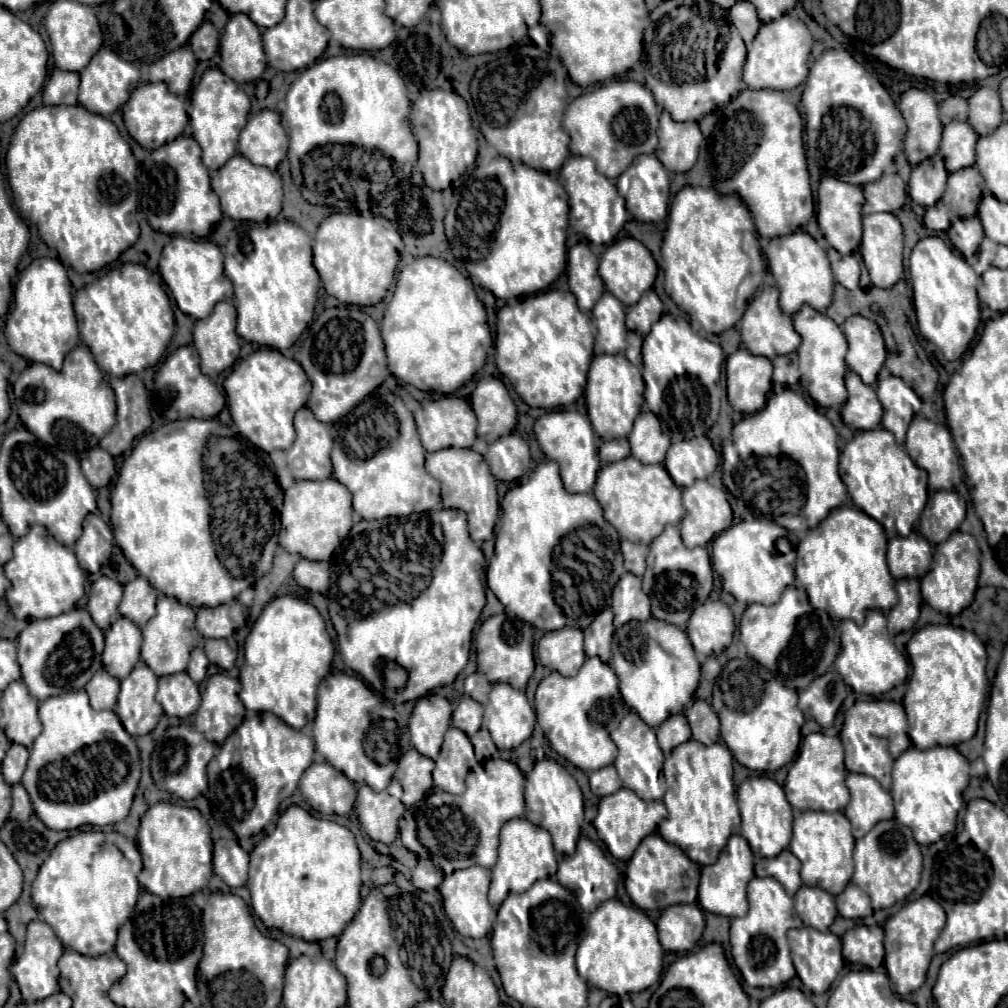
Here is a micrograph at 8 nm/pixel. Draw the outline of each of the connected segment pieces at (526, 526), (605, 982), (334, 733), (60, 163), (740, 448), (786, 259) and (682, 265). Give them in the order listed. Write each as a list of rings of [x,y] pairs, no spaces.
[[[548,460],[540,464],[530,478],[508,490],[502,500],[500,532],[496,536],[494,558],[488,564],[488,588],[504,604],[508,612],[540,630],[560,630],[568,626],[568,616],[552,598],[552,550],[568,532],[596,524],[612,536],[612,546],[618,548],[618,532],[604,520],[602,508],[592,494],[570,494],[564,490],[558,464]]]
[[[614,898],[606,900],[590,914],[588,934],[576,952],[576,968],[590,986],[624,996],[630,992],[642,992],[656,984],[662,974],[662,958],[664,950],[658,942],[654,922],[642,910]]]
[[[328,674],[318,688],[318,708],[314,718],[314,742],[316,750],[330,762],[334,768],[340,768],[356,784],[368,784],[370,788],[384,790],[396,771],[397,763],[386,765],[372,762],[362,748],[364,734],[372,721],[394,719],[395,710],[382,697],[366,686],[360,678],[348,674]]]
[[[80,104],[40,106],[28,112],[16,126],[6,152],[8,182],[20,216],[34,222],[40,238],[58,252],[60,262],[80,274],[104,268],[138,240],[140,228],[134,222],[138,206],[136,168],[138,162],[112,120],[92,114]]]
[[[790,388],[784,389],[780,394],[772,394],[760,412],[746,416],[734,426],[731,442],[724,445],[721,451],[723,476],[726,454],[730,458],[736,452],[738,452],[738,458],[742,460],[750,456],[786,454],[800,464],[800,468],[806,474],[806,504],[802,508],[802,514],[806,516],[810,528],[818,526],[832,510],[840,508],[848,498],[844,482],[840,480],[840,474],[838,474],[840,452],[838,452],[836,428],[818,408],[808,404],[802,394]]]
[[[794,232],[792,236],[774,238],[766,250],[768,268],[780,290],[780,308],[784,314],[794,314],[802,308],[802,304],[810,304],[818,312],[826,312],[832,304],[834,294],[834,274],[830,270],[830,262],[826,250],[818,246],[818,242],[808,232]]]
[[[686,186],[674,196],[670,204],[668,228],[662,242],[664,288],[676,306],[684,310],[690,320],[696,322],[706,334],[720,334],[742,318],[742,310],[736,308],[736,292],[742,278],[750,272],[750,260],[742,250],[742,236],[748,230],[754,230],[752,216],[738,196],[720,196],[714,188]]]

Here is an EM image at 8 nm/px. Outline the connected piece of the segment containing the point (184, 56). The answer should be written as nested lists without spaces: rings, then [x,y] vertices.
[[[184,46],[156,60],[150,66],[150,82],[164,82],[168,84],[168,90],[172,94],[184,96],[190,90],[194,68],[196,68],[196,56],[192,56],[192,50]]]

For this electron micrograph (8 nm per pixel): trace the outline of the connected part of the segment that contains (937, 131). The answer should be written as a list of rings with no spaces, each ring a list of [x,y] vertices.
[[[910,88],[908,92],[902,94],[898,108],[908,128],[904,140],[904,154],[906,160],[912,166],[916,166],[938,152],[940,138],[942,138],[938,104],[928,92]]]

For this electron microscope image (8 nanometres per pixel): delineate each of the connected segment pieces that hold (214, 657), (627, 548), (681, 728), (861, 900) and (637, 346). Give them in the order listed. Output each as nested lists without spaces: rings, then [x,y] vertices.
[[[206,640],[204,652],[212,664],[224,670],[230,670],[236,664],[236,656],[238,656],[238,650],[230,640]]]
[[[622,540],[620,552],[624,556],[624,566],[628,572],[642,576],[646,570],[646,554],[648,554],[648,546],[644,544],[632,544],[630,540]]]
[[[682,714],[670,716],[660,728],[656,728],[656,736],[658,736],[660,748],[664,748],[664,754],[670,754],[676,746],[690,740],[688,720]]]
[[[848,884],[844,888],[844,892],[836,896],[836,906],[838,906],[840,916],[844,916],[844,918],[858,920],[858,918],[872,916],[872,906],[870,906],[868,894],[864,890],[860,890],[856,884]]]
[[[628,332],[626,356],[628,356],[628,360],[630,360],[634,366],[638,366],[638,368],[642,368],[642,354],[640,354],[640,350],[642,350],[642,338],[640,338],[638,334],[634,334],[634,332]]]

